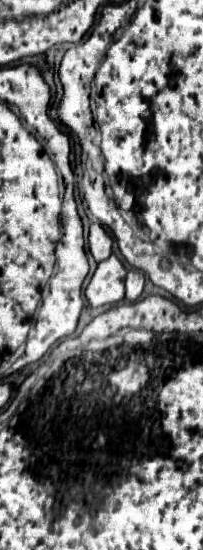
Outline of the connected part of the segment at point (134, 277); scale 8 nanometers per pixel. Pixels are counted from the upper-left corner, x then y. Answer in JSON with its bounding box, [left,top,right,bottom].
[124,270,144,302]

